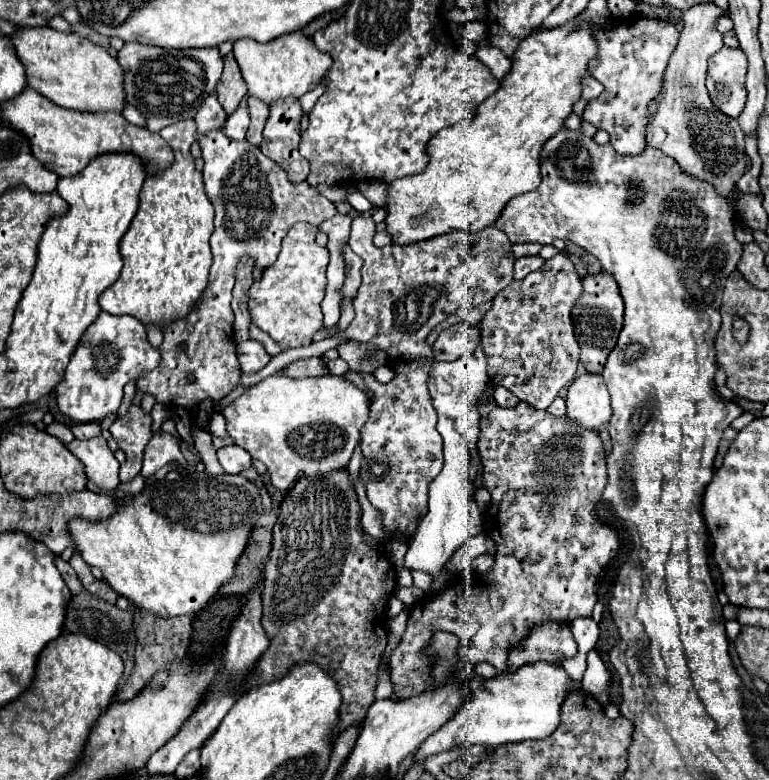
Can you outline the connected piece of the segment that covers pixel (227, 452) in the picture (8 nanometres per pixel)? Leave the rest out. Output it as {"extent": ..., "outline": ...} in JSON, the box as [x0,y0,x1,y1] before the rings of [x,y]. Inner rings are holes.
{"extent":[218,445,252,473],"outline":[[[226,445],[218,449],[218,461],[226,473],[242,473],[252,467],[252,457],[238,445]]]}

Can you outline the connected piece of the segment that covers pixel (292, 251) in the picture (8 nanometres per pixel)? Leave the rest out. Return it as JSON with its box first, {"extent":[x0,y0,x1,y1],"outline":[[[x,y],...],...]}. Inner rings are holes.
{"extent":[250,223,328,351],"outline":[[[296,223],[282,239],[282,249],[272,267],[264,271],[262,281],[252,285],[250,291],[250,317],[252,323],[268,333],[282,351],[304,347],[312,343],[312,335],[324,325],[320,303],[326,291],[328,249],[316,243],[318,227],[310,223]]]}

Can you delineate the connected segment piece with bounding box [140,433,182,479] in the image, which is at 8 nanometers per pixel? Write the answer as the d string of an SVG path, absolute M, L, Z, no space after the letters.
M154 433L152 441L148 443L148 447L144 451L144 467L142 467L140 475L144 479L152 477L158 469L172 463L176 459L176 455L182 455L180 441L168 433L160 433L160 435Z

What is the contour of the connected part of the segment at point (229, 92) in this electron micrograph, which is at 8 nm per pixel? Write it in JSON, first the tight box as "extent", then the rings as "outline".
{"extent":[216,53,246,115],"outline":[[[228,53],[224,57],[224,73],[222,73],[222,79],[218,81],[216,91],[218,91],[220,105],[226,109],[228,115],[238,109],[240,99],[246,95],[246,87],[242,81],[242,75],[240,75],[240,67],[238,67],[232,53]]]}

